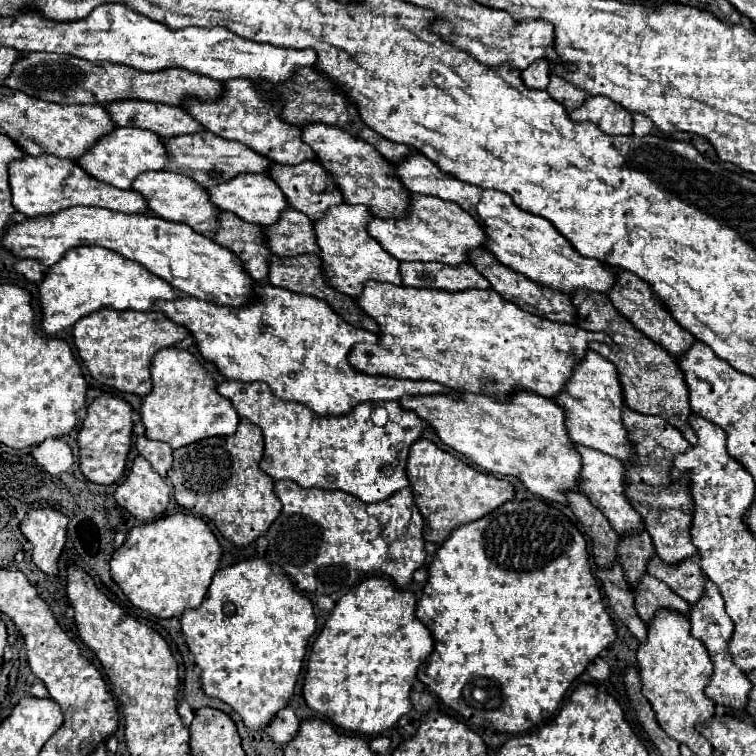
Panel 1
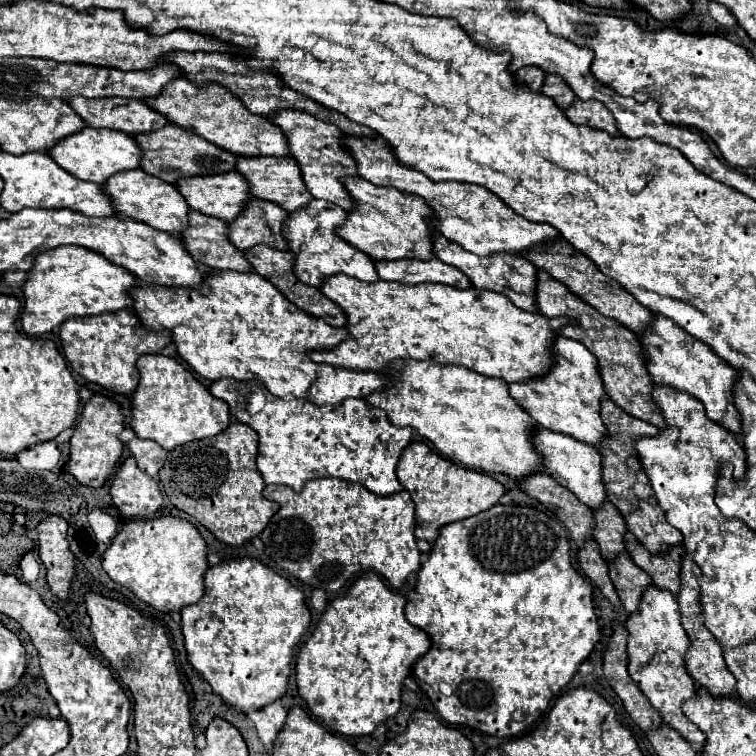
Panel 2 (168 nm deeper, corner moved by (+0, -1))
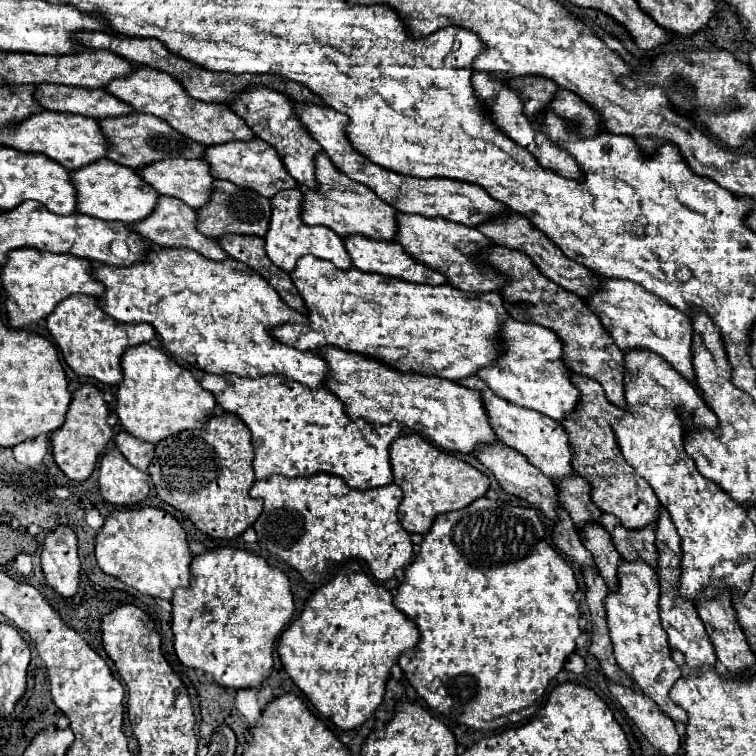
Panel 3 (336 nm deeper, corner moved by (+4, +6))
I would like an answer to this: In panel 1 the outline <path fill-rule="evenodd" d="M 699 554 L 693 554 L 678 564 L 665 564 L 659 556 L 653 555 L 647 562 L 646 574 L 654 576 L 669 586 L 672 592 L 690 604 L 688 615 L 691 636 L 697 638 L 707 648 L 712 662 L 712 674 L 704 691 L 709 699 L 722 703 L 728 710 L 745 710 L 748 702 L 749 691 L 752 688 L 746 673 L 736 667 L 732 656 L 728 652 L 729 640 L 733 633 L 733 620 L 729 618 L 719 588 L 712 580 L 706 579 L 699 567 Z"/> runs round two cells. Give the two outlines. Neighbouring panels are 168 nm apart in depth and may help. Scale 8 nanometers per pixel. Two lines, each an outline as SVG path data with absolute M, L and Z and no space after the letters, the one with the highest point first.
M693 554L678 564L665 564L653 555L647 562L646 574L654 576L669 586L672 592L690 605L696 604L704 594L705 575L699 567L699 554Z
M706 579L703 597L696 604L690 605L688 619L691 636L704 644L712 662L712 674L704 688L706 696L713 702L722 703L728 710L745 710L752 685L746 673L736 667L728 652L729 640L734 629L733 620L729 618L719 588L712 580Z

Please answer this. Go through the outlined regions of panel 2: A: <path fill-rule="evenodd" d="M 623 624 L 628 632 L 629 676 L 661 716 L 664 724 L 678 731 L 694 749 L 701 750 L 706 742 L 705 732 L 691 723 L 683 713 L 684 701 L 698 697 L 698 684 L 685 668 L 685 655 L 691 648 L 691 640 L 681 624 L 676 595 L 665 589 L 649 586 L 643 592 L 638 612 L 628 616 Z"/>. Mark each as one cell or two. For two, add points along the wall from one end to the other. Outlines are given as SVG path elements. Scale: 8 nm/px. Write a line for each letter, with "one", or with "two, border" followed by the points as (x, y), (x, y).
A: one

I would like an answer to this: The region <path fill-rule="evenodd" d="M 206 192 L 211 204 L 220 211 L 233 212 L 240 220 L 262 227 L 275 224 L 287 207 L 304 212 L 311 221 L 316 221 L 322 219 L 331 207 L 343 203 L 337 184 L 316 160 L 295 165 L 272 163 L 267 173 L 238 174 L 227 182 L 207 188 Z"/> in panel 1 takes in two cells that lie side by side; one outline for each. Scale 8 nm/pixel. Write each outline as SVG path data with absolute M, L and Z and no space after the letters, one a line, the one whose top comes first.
M306 160L295 165L272 163L271 167L267 169L267 175L284 192L289 207L304 212L311 221L322 219L322 216L326 215L331 207L343 203L337 184L331 178L330 173L327 173L316 160Z
M243 173L234 176L227 182L217 184L215 187L207 188L207 194L211 204L220 211L233 212L244 222L258 226L271 226L279 220L281 212L289 207L284 192L280 190L276 182L267 175L267 173Z

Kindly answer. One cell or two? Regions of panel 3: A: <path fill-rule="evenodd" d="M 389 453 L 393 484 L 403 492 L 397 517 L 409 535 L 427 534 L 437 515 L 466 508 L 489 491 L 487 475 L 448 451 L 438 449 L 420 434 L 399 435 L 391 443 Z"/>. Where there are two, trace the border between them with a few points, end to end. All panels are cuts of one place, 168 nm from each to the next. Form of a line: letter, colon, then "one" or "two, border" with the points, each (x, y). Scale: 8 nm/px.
A: one

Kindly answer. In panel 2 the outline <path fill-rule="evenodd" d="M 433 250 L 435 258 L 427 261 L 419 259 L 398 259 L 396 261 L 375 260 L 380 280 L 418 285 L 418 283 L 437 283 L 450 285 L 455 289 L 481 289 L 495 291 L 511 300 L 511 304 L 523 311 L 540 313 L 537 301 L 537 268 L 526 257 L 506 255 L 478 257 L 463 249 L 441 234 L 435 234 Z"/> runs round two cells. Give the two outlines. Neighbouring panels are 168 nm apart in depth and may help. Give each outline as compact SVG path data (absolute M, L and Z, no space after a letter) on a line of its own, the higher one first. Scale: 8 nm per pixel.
M435 234L433 250L436 259L443 261L443 263L454 265L454 267L463 271L463 274L469 277L473 288L495 291L495 293L508 297L512 305L523 309L523 311L540 313L536 290L538 270L526 257L512 257L506 255L478 257L470 253L470 251L463 249L462 245L450 241L450 239L447 239L441 234Z
M436 258L427 261L419 259L375 260L375 266L380 280L402 285L437 283L450 285L455 289L473 288L469 277L463 274L463 271Z

